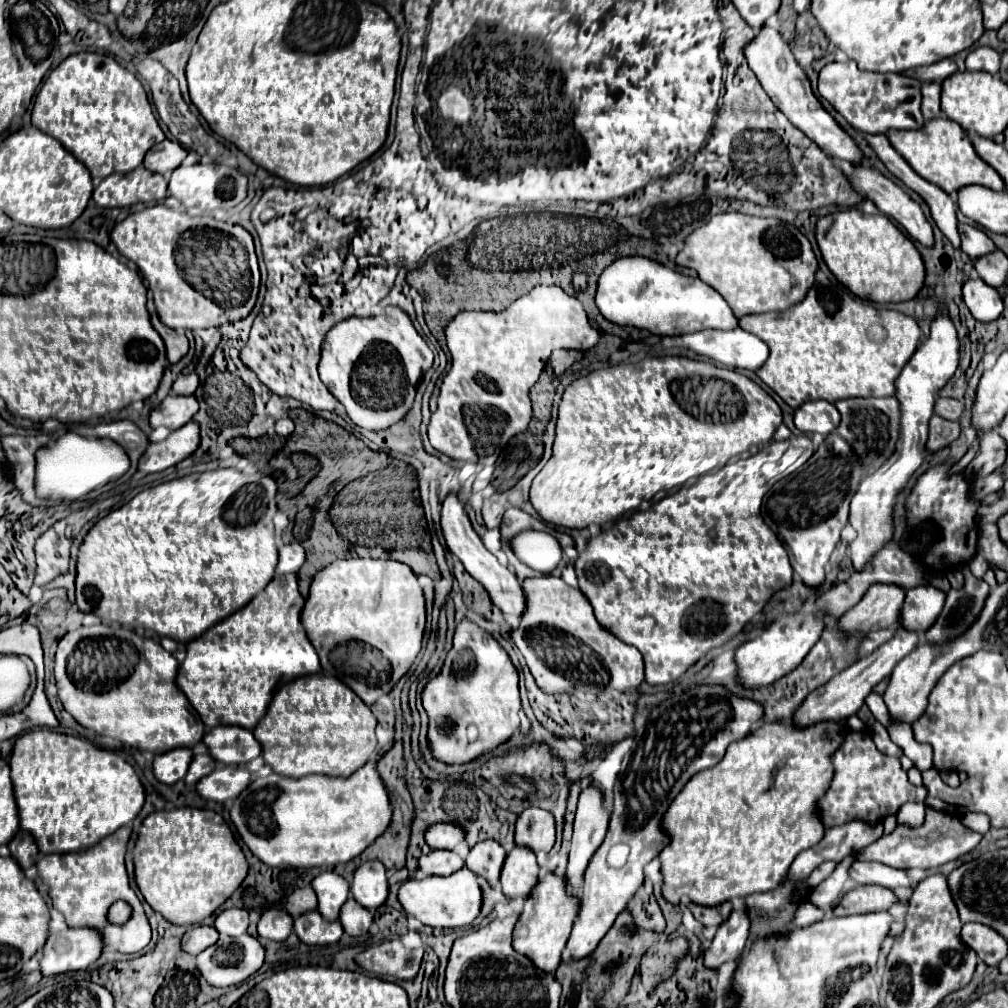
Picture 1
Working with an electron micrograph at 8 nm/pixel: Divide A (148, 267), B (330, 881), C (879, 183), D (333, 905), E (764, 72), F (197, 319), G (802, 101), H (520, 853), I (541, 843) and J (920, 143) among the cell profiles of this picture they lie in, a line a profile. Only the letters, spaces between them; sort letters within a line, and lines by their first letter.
A F
B D
C
E G
H
I
J

